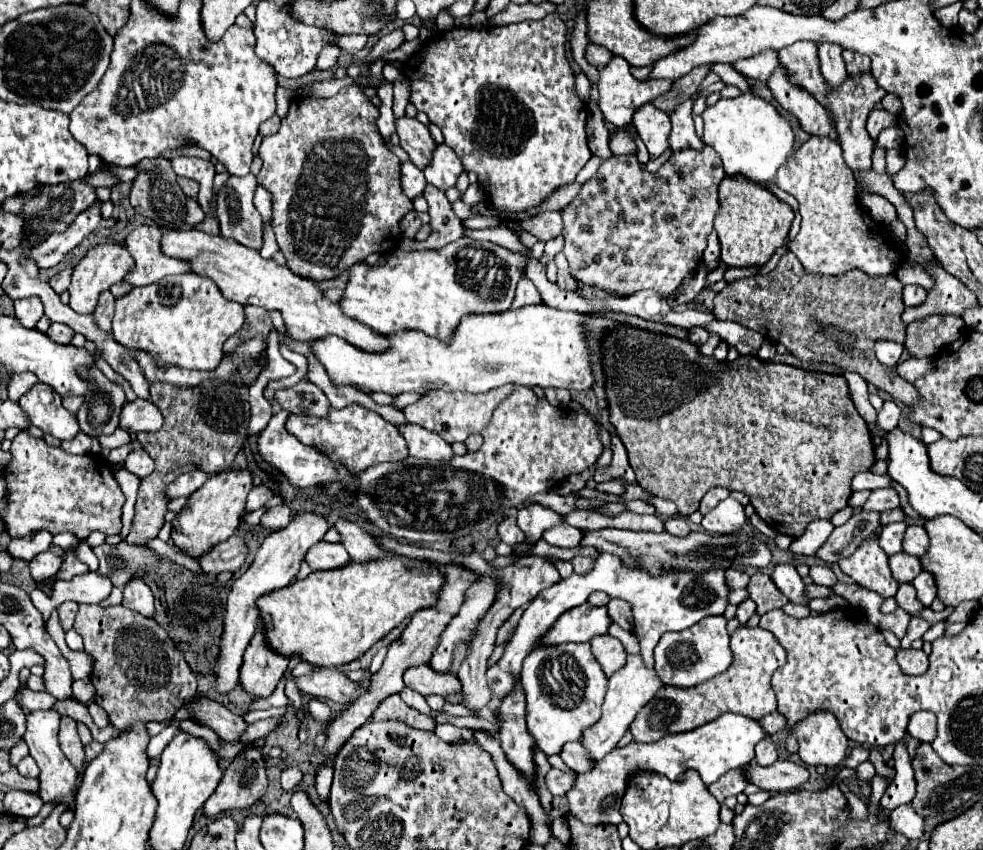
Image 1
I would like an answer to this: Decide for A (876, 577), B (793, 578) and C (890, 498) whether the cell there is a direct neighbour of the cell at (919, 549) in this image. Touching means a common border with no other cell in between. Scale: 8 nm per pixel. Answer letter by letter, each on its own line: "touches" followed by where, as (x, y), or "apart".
A: apart
B: apart
C: apart

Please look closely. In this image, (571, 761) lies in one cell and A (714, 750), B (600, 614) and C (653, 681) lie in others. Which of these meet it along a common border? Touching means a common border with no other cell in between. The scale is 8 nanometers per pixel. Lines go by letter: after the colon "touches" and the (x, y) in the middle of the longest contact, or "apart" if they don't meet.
A: touches (586, 771)
B: apart
C: touches (586, 752)

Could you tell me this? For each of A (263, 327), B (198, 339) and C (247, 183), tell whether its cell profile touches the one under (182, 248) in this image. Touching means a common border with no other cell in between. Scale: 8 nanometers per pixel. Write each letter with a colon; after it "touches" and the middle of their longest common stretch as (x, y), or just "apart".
A: touches (258, 306)
B: touches (218, 288)
C: touches (239, 243)

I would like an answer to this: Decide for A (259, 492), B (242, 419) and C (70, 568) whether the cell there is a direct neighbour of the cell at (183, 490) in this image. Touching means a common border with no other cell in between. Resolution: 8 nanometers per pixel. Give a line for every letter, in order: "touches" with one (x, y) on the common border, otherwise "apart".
A: apart
B: touches (179, 476)
C: apart

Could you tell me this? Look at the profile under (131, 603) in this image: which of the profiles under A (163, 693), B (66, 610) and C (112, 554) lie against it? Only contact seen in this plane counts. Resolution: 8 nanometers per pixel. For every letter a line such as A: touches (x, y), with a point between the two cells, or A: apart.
A: touches (136, 612)
B: apart
C: touches (131, 580)

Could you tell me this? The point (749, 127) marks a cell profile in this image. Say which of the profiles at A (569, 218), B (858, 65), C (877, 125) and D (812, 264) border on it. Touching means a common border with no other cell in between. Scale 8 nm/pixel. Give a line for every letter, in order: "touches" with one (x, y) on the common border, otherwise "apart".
A: touches (718, 156)
B: apart
C: apart
D: touches (783, 164)

